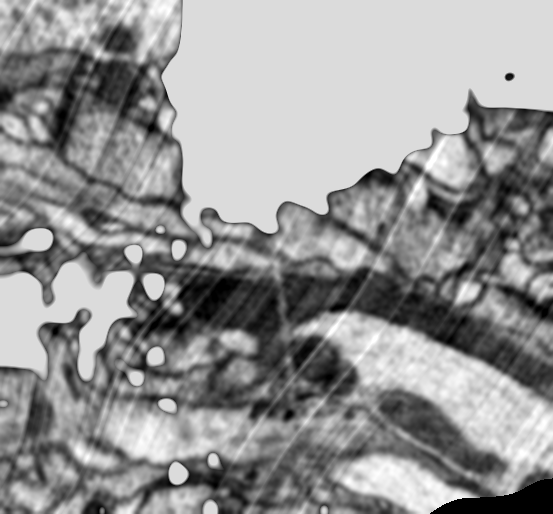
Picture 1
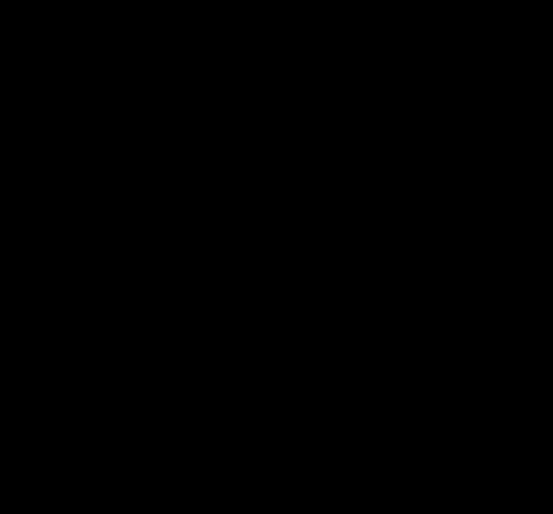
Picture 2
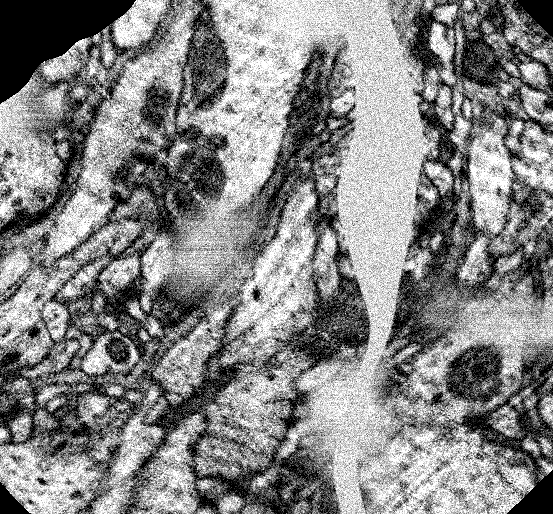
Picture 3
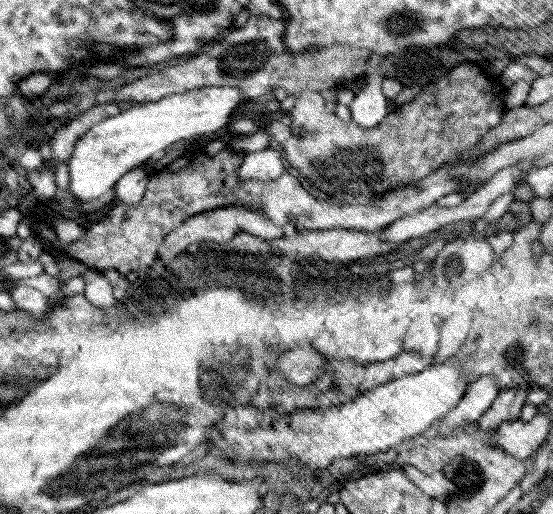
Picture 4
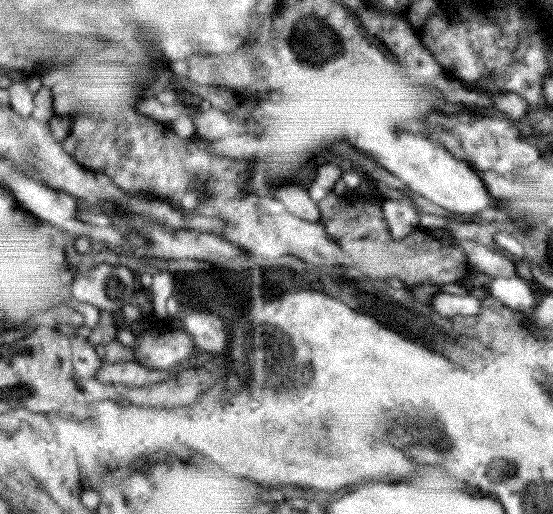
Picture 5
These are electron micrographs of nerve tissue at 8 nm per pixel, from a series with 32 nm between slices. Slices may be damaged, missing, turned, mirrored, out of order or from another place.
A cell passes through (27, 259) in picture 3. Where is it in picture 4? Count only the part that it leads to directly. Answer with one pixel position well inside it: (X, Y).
(479, 396)

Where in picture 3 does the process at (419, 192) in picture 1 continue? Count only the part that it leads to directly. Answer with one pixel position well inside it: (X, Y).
(442, 177)

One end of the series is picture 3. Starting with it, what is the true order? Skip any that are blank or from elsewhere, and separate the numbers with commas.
3, 5, 1, 4

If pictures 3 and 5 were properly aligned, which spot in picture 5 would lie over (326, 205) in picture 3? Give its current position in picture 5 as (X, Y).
(337, 234)

